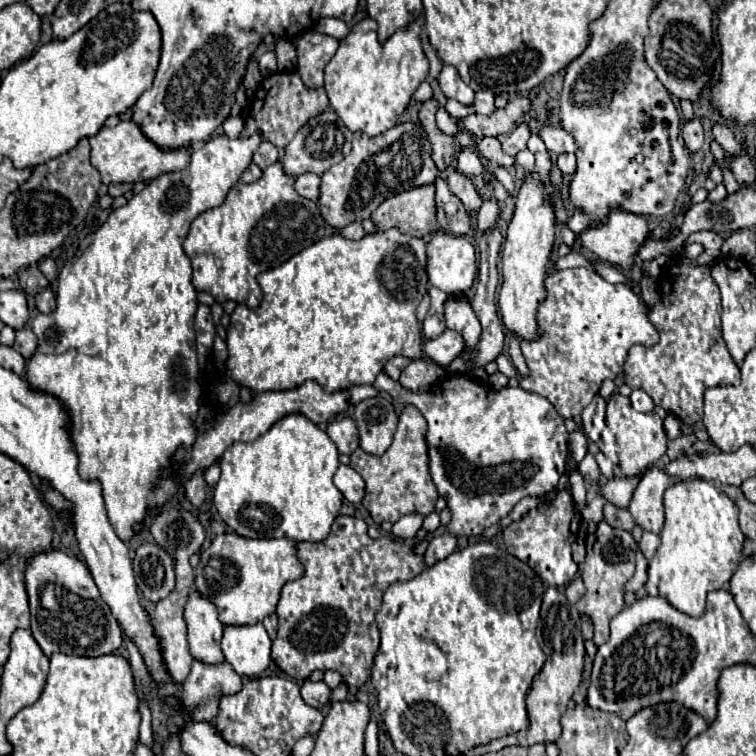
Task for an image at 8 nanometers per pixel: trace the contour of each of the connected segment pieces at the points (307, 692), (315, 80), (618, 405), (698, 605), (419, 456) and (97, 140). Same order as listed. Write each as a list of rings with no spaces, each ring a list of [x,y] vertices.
[[[306,680],[302,684],[302,698],[306,704],[320,708],[320,706],[330,706],[332,704],[332,690],[326,686],[326,682],[310,682]]]
[[[310,30],[294,40],[298,52],[298,72],[308,88],[324,84],[324,68],[338,50],[338,40]]]
[[[612,394],[607,400],[605,416],[606,427],[601,434],[600,450],[613,463],[615,477],[640,476],[666,454],[668,436],[662,428],[662,418],[656,412],[634,412],[628,398],[622,394]]]
[[[702,478],[682,480],[664,492],[666,522],[660,532],[660,546],[648,560],[648,580],[644,584],[650,596],[662,596],[668,604],[688,616],[702,616],[706,594],[728,588],[742,556],[746,536],[738,528],[738,506],[712,482]]]
[[[406,404],[398,418],[398,428],[394,432],[394,440],[382,456],[368,454],[362,448],[358,448],[350,454],[350,458],[352,458],[350,466],[356,472],[360,472],[360,476],[366,482],[366,496],[364,496],[362,504],[368,504],[366,508],[376,524],[396,522],[398,518],[402,518],[406,514],[418,512],[418,508],[416,508],[418,504],[420,504],[420,516],[428,516],[430,512],[434,512],[438,492],[436,492],[436,486],[432,482],[430,468],[428,468],[426,430],[428,430],[426,420],[418,412],[418,408],[412,404]]]
[[[122,120],[114,128],[100,128],[96,136],[90,138],[92,146],[92,166],[100,172],[102,182],[108,186],[112,182],[140,182],[140,180],[154,180],[164,172],[182,170],[190,164],[192,148],[176,148],[176,150],[162,150],[158,148],[140,126],[132,120]]]

